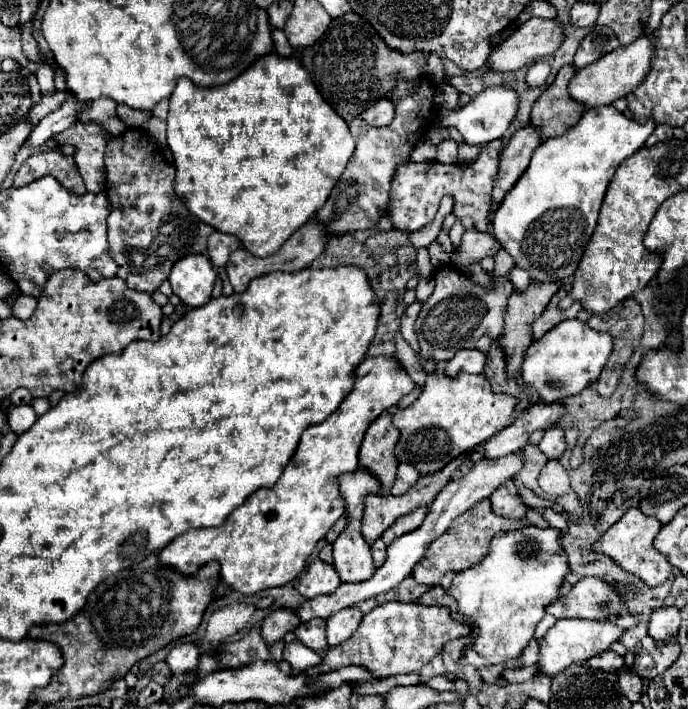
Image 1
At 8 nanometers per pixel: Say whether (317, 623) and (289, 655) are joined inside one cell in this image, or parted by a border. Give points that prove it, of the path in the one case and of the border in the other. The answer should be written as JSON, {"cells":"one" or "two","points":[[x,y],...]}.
{"cells":"two","points":[[296,640],[299,640],[300,642],[302,642],[302,644],[305,644],[306,646],[309,646],[312,650],[315,650],[316,652],[322,654]]}

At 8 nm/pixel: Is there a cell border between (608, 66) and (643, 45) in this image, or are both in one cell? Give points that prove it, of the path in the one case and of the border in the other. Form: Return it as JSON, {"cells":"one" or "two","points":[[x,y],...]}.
{"cells":"one","points":[[623,57]]}

